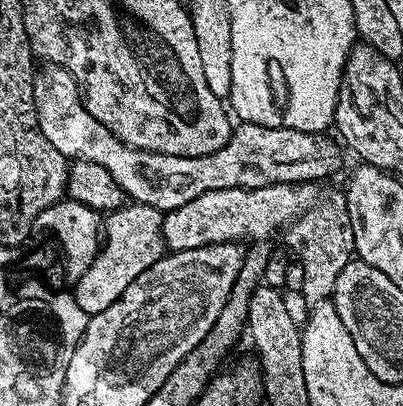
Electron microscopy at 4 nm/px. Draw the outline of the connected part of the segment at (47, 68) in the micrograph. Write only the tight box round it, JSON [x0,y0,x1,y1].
[34,63,340,212]

